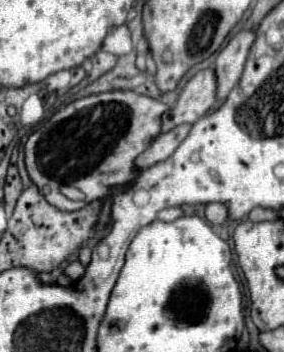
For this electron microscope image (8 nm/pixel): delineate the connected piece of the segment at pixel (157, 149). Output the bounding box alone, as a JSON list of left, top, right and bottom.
[137,123,191,169]

